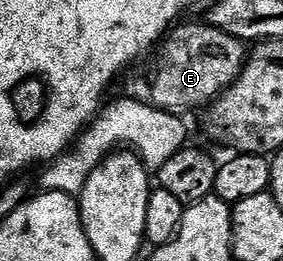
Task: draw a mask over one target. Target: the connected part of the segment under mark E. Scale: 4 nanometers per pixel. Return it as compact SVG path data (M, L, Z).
M178 25L162 45L161 82L151 84L145 78L133 78L123 90L124 97L185 116L188 115L187 112L197 110L200 106L208 107L240 77L247 63L246 43L223 32L217 26L185 25Z

